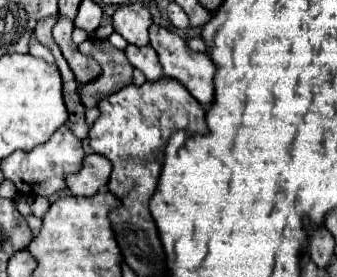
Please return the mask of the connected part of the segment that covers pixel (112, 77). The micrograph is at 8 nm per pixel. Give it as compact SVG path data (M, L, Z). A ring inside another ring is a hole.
M89 38L87 42L83 42L79 46L79 50L83 54L95 58L101 64L101 68L103 68L103 74L97 80L93 80L93 82L89 82L89 84L79 88L81 102L87 108L97 106L103 96L107 96L111 92L117 92L117 90L121 90L121 88L131 84L133 66L125 58L125 52L117 50L115 46L111 46L109 40Z

